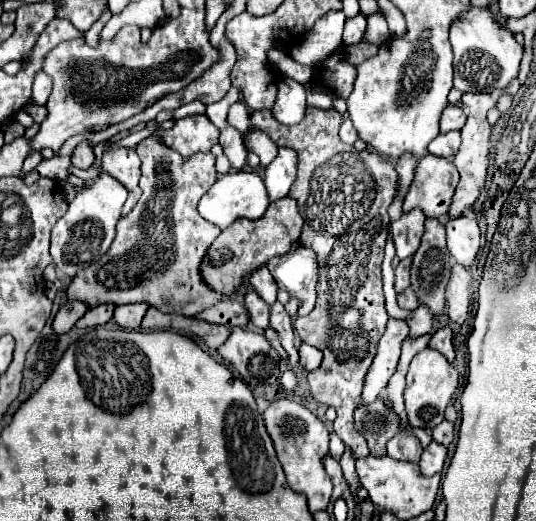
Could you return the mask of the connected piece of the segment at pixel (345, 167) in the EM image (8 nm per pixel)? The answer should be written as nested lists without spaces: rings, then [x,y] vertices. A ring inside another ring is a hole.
[[[308,108],[306,118],[300,124],[284,126],[274,120],[270,110],[254,112],[252,124],[266,132],[276,146],[292,148],[298,154],[298,176],[290,188],[290,198],[298,202],[300,216],[304,218],[304,228],[300,236],[300,244],[314,250],[318,254],[320,266],[320,282],[318,282],[318,300],[314,310],[308,316],[302,316],[294,322],[296,332],[300,334],[302,342],[320,348],[324,352],[324,360],[318,370],[308,374],[310,394],[326,406],[334,406],[338,416],[334,420],[334,432],[344,440],[346,446],[354,450],[354,456],[368,456],[368,444],[364,436],[354,428],[354,410],[358,408],[358,394],[362,390],[364,376],[374,360],[378,340],[382,338],[388,322],[388,314],[384,308],[384,292],[382,292],[382,260],[384,260],[384,244],[390,230],[390,216],[388,206],[398,194],[398,172],[390,160],[384,160],[378,152],[356,152],[356,148],[345,144],[338,136],[340,128],[340,114],[336,110],[318,110]],[[342,154],[342,160],[328,162],[332,156]],[[334,298],[354,298],[346,306],[344,300]]]

